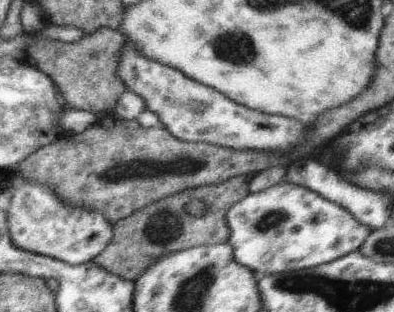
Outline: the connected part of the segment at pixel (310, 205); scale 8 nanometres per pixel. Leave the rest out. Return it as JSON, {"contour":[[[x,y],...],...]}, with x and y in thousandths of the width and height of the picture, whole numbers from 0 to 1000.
{"contour":[[[728,577],[675,603],[675,612],[637,609],[619,638],[584,667],[574,702],[581,705],[581,782],[591,792],[591,817],[614,849],[645,865],[655,891],[670,878],[761,869],[853,837],[911,801],[926,766],[954,737],[914,715],[878,667],[802,619],[794,603]]]}

